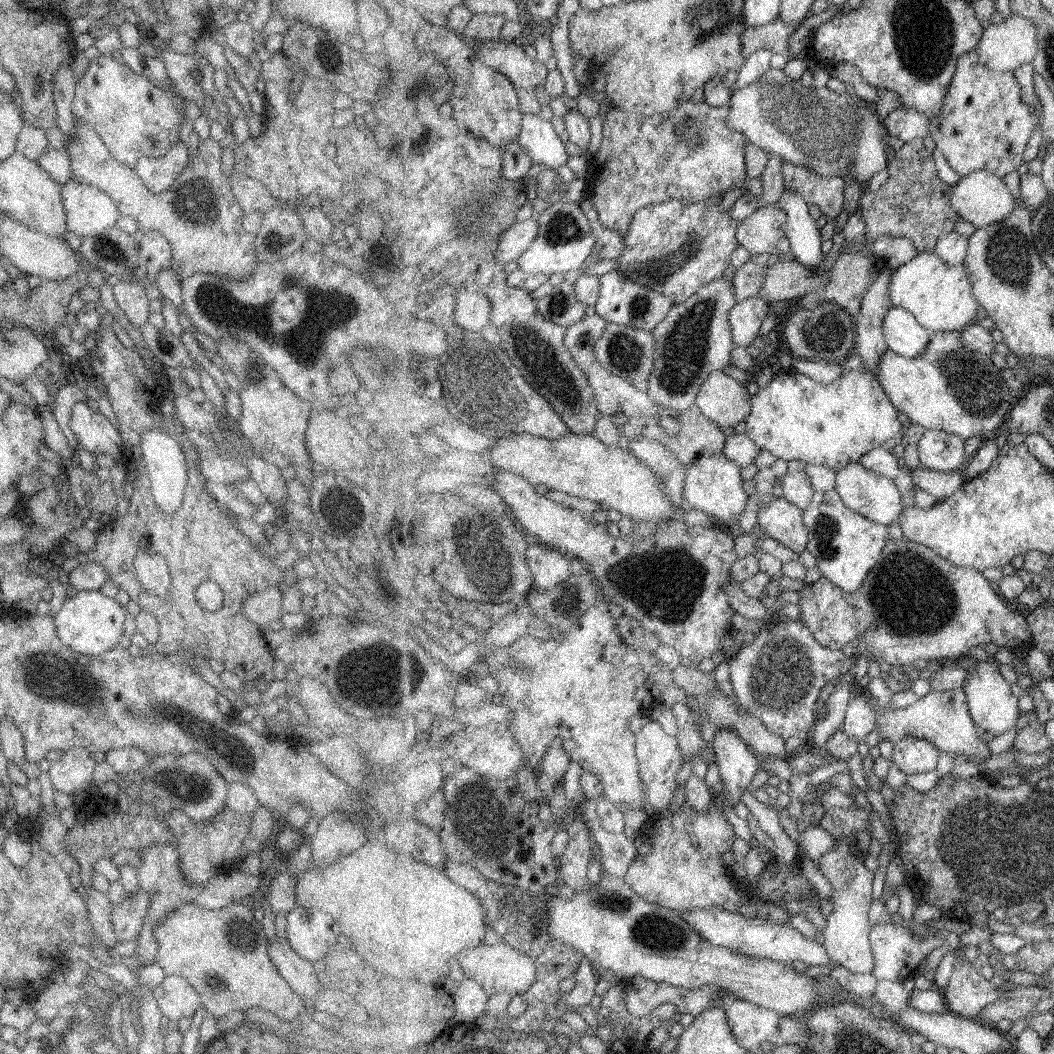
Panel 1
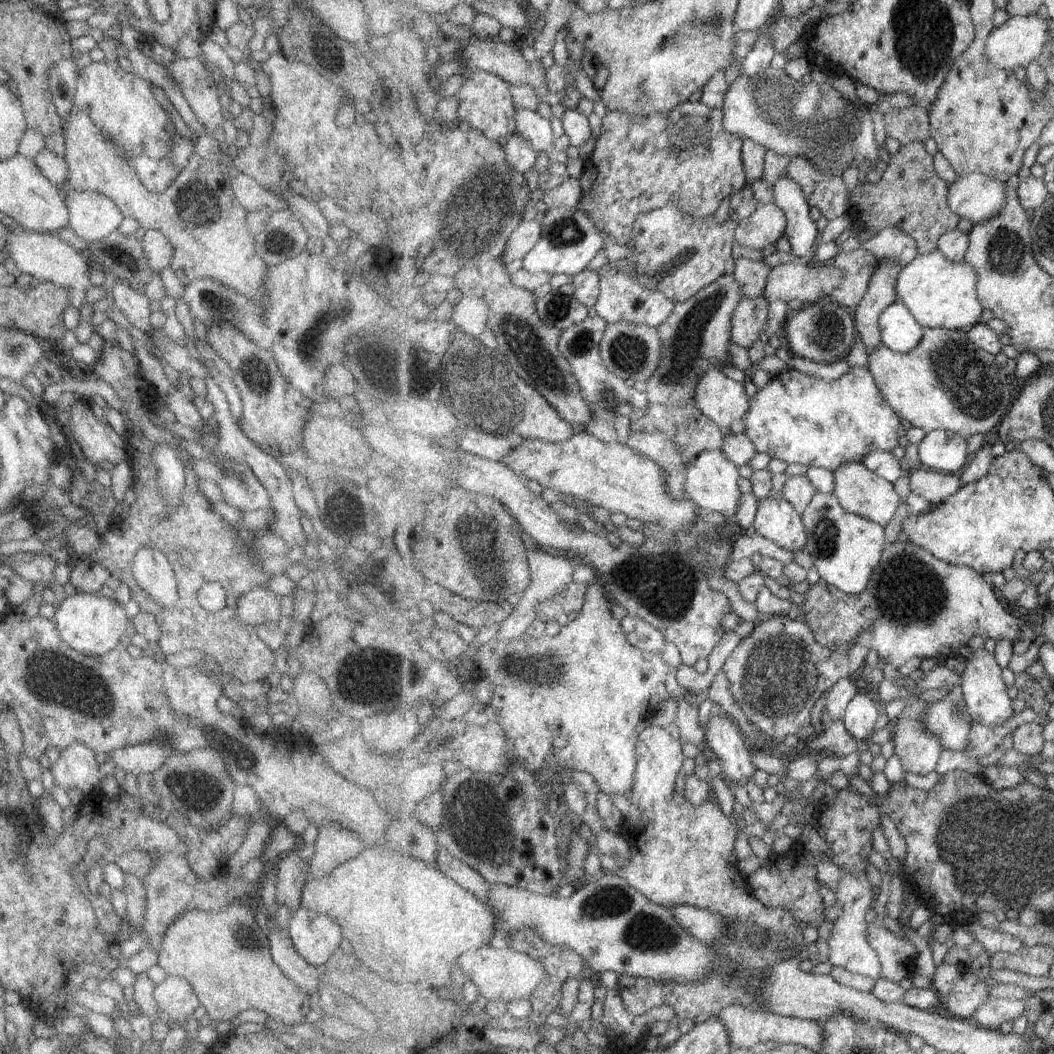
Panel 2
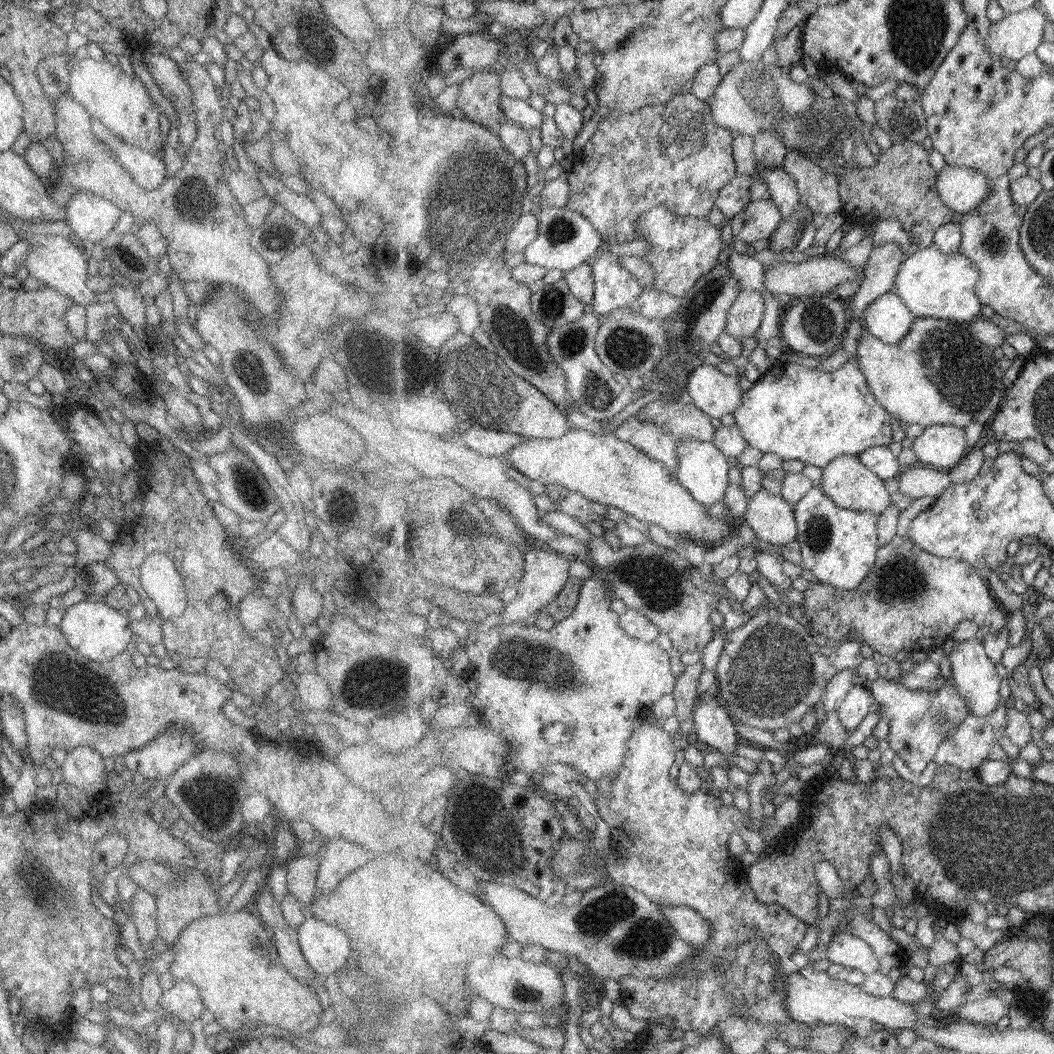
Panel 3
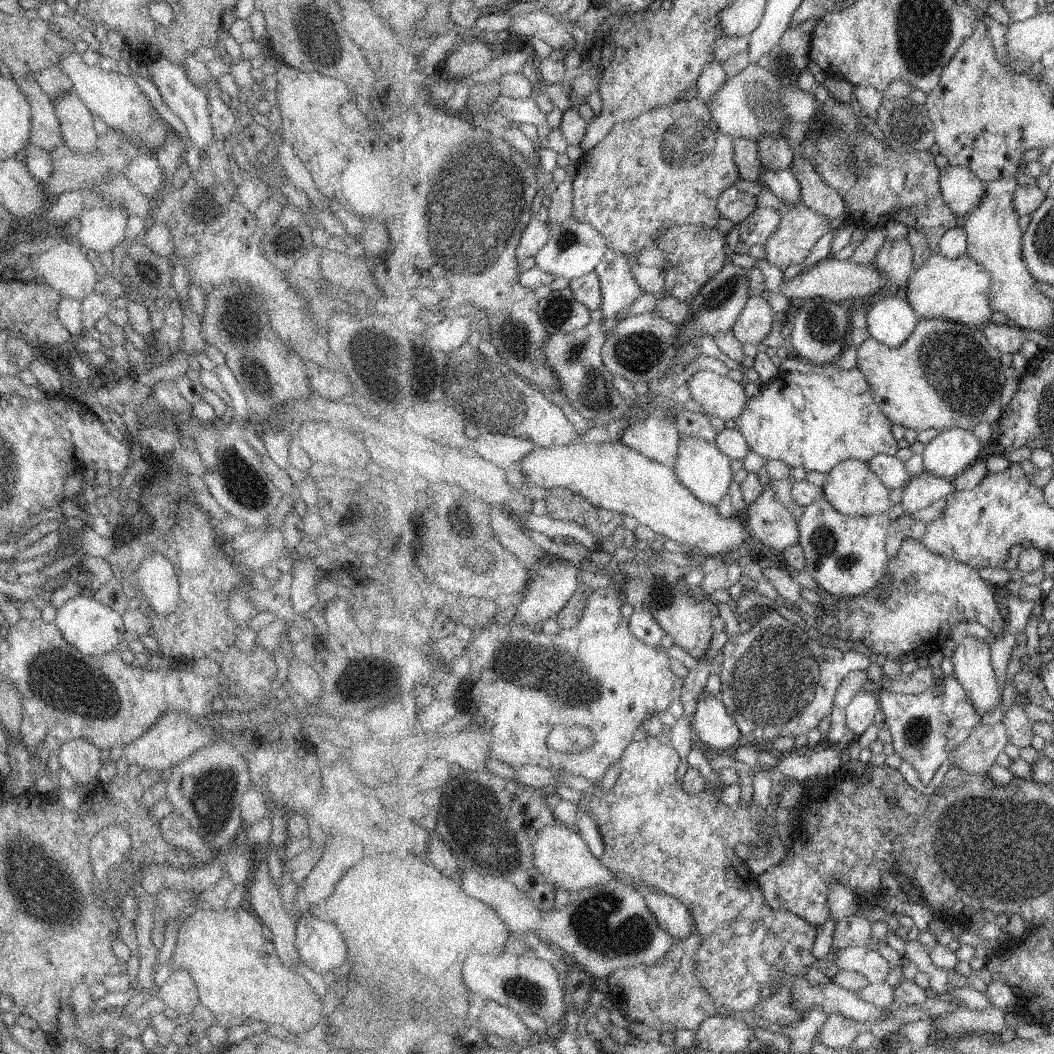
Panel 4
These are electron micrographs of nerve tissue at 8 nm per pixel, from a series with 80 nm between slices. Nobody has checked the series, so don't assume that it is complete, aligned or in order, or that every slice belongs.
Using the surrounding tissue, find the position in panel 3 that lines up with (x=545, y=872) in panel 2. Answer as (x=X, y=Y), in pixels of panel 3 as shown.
(x=551, y=877)

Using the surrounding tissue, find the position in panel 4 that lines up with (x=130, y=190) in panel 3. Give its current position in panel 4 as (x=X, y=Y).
(x=136, y=195)

